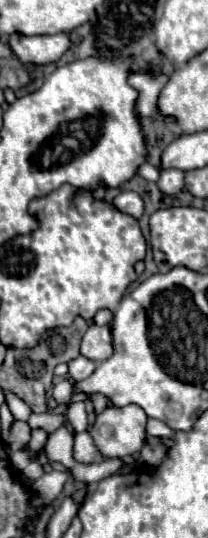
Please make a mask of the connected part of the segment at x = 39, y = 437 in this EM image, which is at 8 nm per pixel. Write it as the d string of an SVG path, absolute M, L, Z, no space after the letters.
M42 429L32 431L32 439L30 439L30 443L28 443L28 451L30 451L30 455L32 455L32 461L38 461L38 455L40 455L40 451L44 449L46 439L48 439L48 433L46 433L46 431L42 431Z

